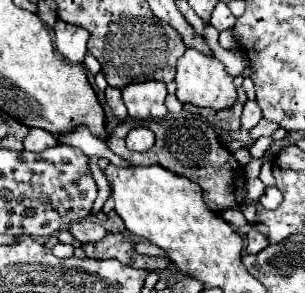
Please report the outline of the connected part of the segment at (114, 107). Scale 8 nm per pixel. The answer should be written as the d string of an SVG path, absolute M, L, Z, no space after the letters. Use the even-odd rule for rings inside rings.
M112 86L106 88L106 104L110 106L110 110L112 110L118 118L126 118L126 116L128 116L128 114L126 114L126 106L124 106L124 102L122 102L122 94L120 94L118 88L112 88Z

